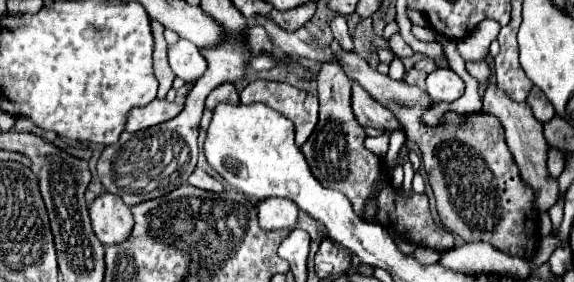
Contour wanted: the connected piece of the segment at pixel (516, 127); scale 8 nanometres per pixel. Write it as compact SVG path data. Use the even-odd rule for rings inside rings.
M488 81L486 89L484 89L484 97L482 97L482 111L484 113L492 113L494 117L500 119L502 127L504 127L504 133L506 133L506 143L514 155L514 161L518 163L520 167L520 175L522 175L522 181L526 185L532 187L534 191L534 205L538 211L548 211L554 201L558 199L558 181L552 179L548 175L548 169L546 169L546 155L548 155L548 143L544 141L544 135L542 135L542 123L536 121L536 117L532 115L532 109L526 105L526 103L518 103L514 99L510 99L506 93L502 93L502 89L498 89L496 81Z

